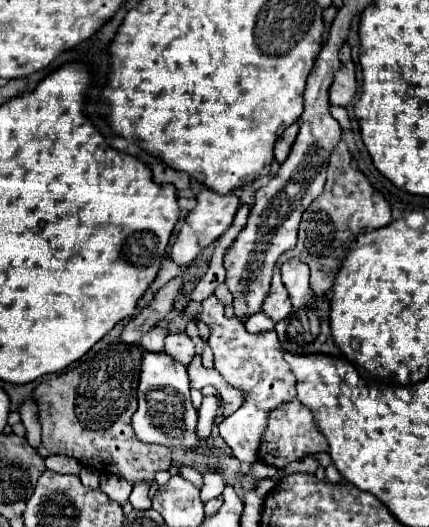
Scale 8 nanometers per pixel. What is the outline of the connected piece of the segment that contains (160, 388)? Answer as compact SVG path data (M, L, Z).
M144 353L140 363L140 385L138 385L138 411L132 417L132 427L140 441L158 443L164 447L192 449L196 455L196 469L218 469L216 457L204 451L204 445L198 441L194 429L198 421L198 411L190 403L190 385L186 377L186 367L174 361L166 353Z

